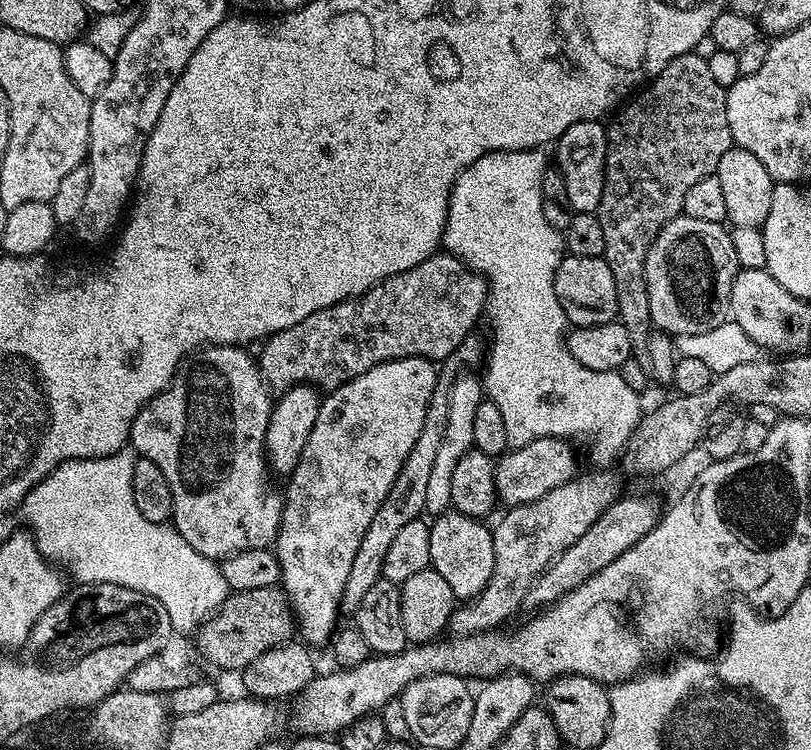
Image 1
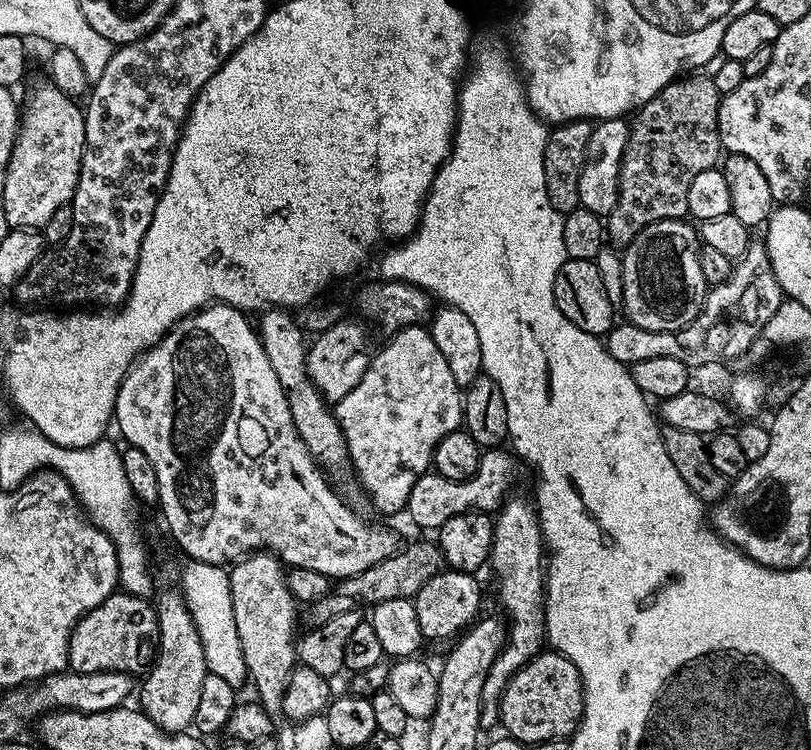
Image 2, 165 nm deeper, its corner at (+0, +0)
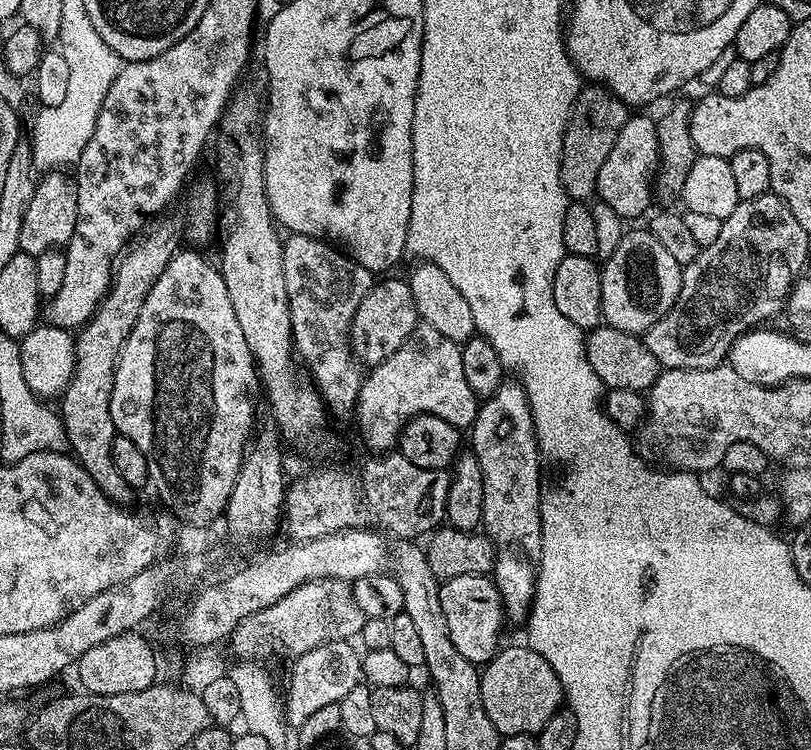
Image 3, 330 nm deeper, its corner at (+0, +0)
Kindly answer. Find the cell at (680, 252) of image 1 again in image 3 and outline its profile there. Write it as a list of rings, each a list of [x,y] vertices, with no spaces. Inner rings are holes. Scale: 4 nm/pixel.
[[[647,230],[641,232],[625,231],[618,250],[603,261],[602,278],[602,314],[603,323],[609,328],[623,332],[643,334],[654,322],[658,322],[675,308],[680,296],[680,274],[682,266]]]

